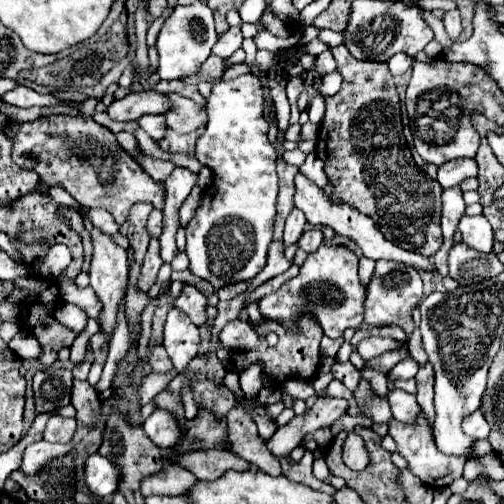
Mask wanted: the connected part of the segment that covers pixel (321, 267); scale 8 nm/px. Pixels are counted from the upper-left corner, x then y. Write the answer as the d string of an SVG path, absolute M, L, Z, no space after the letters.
M320 246L308 254L300 268L300 274L284 282L276 292L264 296L258 302L258 310L264 318L276 320L288 332L298 332L300 314L310 314L318 320L328 338L340 338L346 328L362 326L366 288L358 280L358 258L346 246Z

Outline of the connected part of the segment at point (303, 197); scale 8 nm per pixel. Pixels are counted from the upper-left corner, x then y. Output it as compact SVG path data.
M300 172L296 174L296 180L294 180L294 182L296 182L294 206L304 212L306 220L308 220L314 228L318 228L318 226L330 226L330 228L334 228L336 234L354 240L354 242L362 248L362 254L364 254L366 258L370 258L370 260L392 260L392 262L400 262L400 264L414 266L414 268L424 270L424 272L428 272L428 274L436 274L436 266L434 266L434 262L432 262L430 258L426 258L426 256L422 256L422 254L418 254L418 252L408 252L408 250L396 246L394 242L386 240L386 238L382 236L382 232L378 230L376 222L374 222L370 216L360 214L358 210L350 208L348 204L334 204L328 196L324 196L324 192L322 192L316 184L312 184L312 182L310 182L306 176L302 176Z

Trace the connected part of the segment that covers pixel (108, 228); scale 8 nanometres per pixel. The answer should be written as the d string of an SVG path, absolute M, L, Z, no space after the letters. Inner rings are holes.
M102 208L100 210L88 210L88 212L84 212L84 216L92 222L94 228L100 228L102 232L108 232L110 236L118 232L118 224L114 222L114 218L108 210L102 210Z

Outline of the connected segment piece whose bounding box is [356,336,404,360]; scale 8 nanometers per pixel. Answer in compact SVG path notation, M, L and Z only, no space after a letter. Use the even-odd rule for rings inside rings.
M364 338L360 344L358 344L358 354L364 358L364 360L370 360L374 356L380 356L384 352L390 352L392 348L402 348L404 344L402 342L396 342L392 338Z

